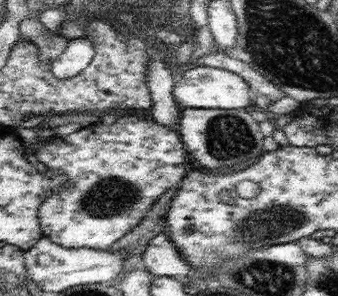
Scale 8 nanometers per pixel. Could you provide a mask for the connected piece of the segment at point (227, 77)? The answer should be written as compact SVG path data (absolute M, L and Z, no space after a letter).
M203 66L187 70L174 86L178 106L190 108L239 109L252 107L252 92L244 77L224 68Z

